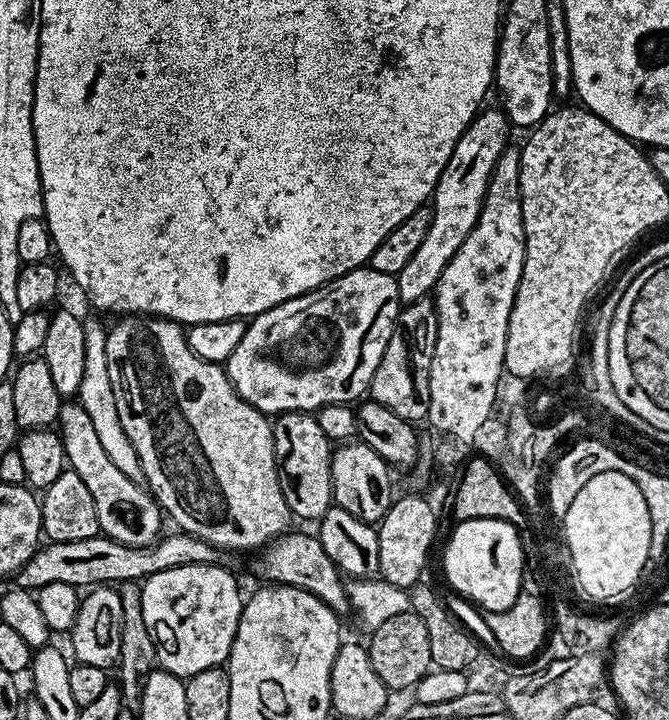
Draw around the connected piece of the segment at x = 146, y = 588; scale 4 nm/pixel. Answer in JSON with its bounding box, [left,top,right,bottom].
[141,564,242,678]

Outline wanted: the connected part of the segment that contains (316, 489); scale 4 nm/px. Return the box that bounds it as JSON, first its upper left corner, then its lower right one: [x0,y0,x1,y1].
[272,412,333,521]

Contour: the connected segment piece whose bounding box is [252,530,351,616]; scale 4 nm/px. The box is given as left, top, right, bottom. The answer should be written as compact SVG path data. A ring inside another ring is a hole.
M290 530L265 545L260 555L262 557L253 562L252 570L258 577L266 579L263 581L306 589L308 593L312 593L326 602L332 612L339 616L344 616L351 611L343 575L333 560L324 552L317 535Z

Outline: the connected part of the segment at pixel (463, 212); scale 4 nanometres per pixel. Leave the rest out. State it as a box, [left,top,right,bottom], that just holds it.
[396,107,510,304]

